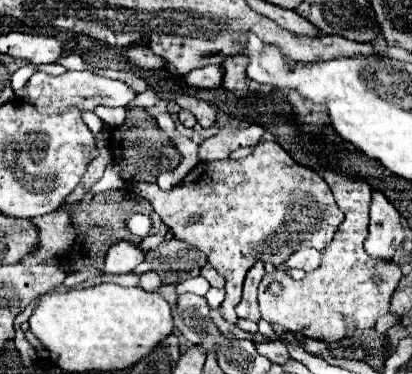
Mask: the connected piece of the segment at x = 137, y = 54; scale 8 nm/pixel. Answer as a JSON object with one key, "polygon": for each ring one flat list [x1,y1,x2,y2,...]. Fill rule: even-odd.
{"polygon":[[134,44,132,48,128,48,128,52,124,54,124,58,128,62,132,62,138,68,148,68,148,70,158,70,164,66,164,60,160,56,156,56,148,46,144,44]]}

